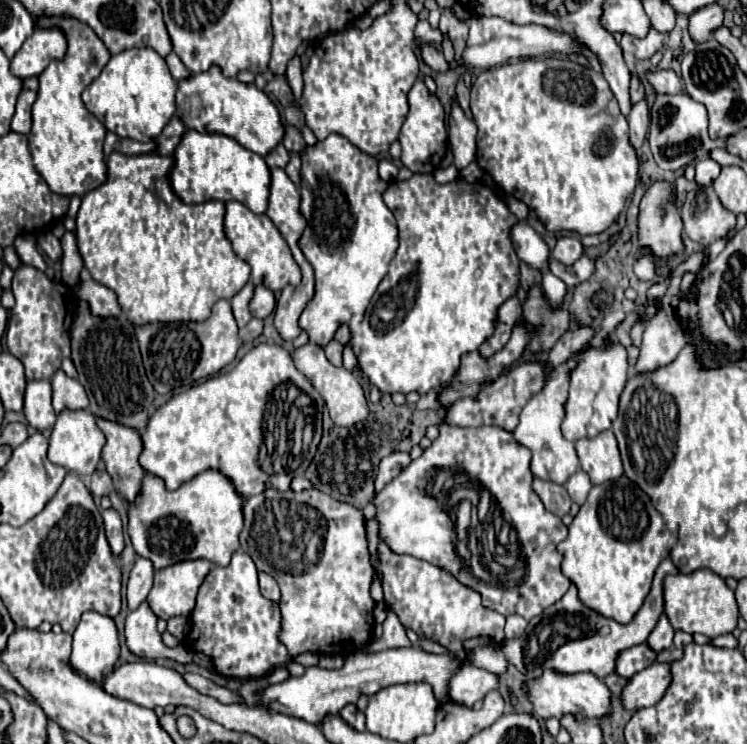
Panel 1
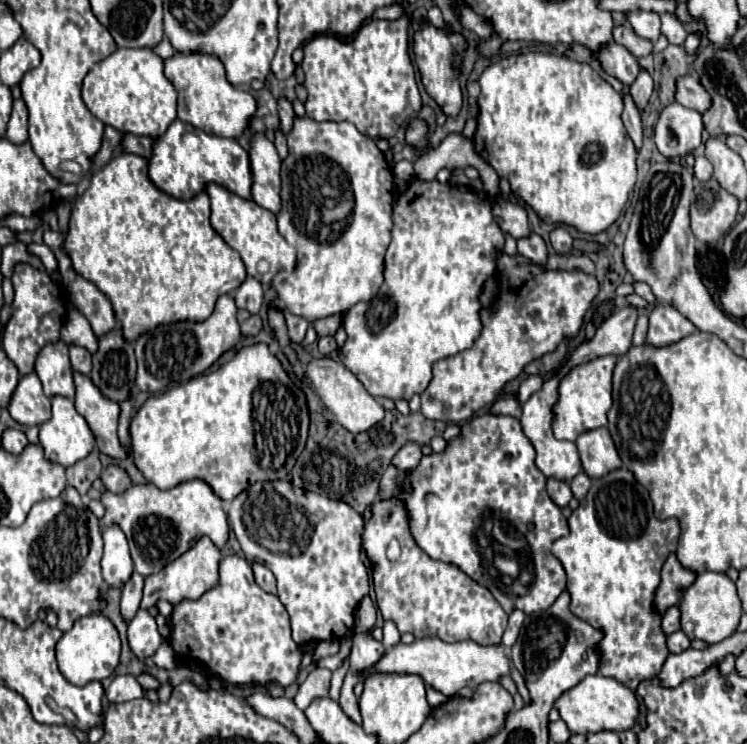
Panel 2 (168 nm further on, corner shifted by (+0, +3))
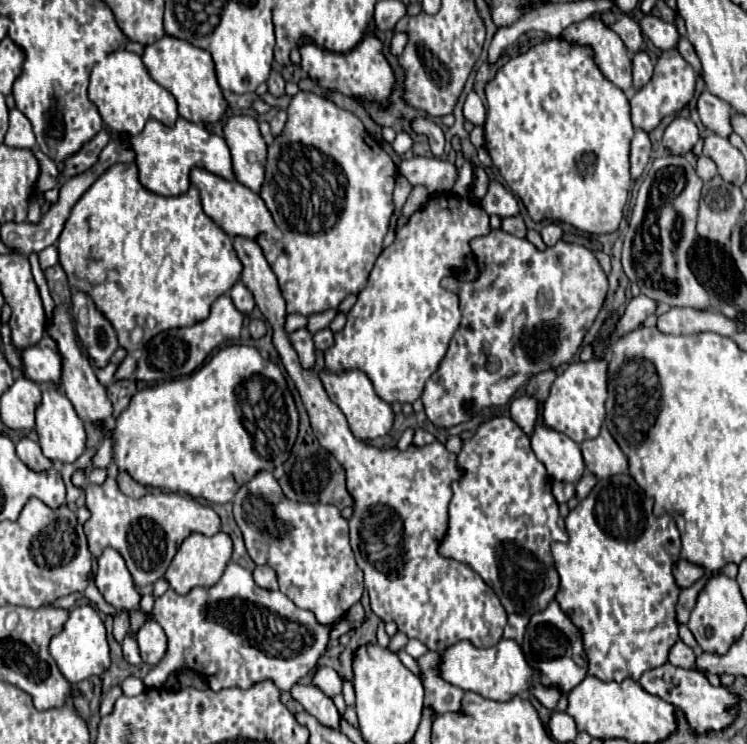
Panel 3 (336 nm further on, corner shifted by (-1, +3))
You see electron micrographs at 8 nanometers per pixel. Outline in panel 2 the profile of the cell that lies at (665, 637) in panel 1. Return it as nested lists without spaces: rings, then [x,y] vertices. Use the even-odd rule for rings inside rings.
[[[672,605],[670,609],[666,609],[664,617],[662,617],[662,631],[666,635],[674,633],[680,629],[680,607],[678,605]]]

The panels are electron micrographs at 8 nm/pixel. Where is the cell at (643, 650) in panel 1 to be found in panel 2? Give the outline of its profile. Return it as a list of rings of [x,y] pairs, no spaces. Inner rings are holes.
[[[620,467],[600,479],[592,481],[592,487],[586,499],[580,501],[580,507],[572,511],[568,519],[570,535],[554,541],[552,555],[562,563],[566,571],[566,591],[570,593],[570,611],[590,623],[594,629],[602,631],[604,637],[596,645],[600,655],[598,673],[616,677],[626,687],[636,689],[640,681],[652,679],[660,673],[666,657],[666,635],[662,633],[662,615],[654,609],[654,593],[660,585],[660,569],[670,553],[678,547],[680,525],[678,519],[660,521],[654,517],[648,491],[638,485],[634,475]]]

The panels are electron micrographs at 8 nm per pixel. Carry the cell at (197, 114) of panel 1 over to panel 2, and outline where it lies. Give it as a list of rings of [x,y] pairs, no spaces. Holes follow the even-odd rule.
[[[174,51],[172,57],[164,59],[164,75],[178,91],[178,119],[206,133],[220,137],[238,137],[246,129],[248,119],[258,109],[250,93],[230,85],[224,75],[224,65],[214,55]]]

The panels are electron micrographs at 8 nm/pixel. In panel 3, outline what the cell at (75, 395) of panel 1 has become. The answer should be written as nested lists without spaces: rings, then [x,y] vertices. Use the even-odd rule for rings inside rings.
[[[45,335],[37,345],[25,349],[23,353],[27,377],[35,383],[61,387],[61,373],[63,373],[63,357],[55,345],[55,339]]]

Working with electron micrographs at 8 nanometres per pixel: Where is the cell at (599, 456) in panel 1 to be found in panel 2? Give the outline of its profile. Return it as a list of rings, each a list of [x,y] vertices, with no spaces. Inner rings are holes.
[[[606,427],[594,429],[590,433],[582,433],[576,439],[576,445],[580,451],[584,473],[592,479],[604,477],[606,473],[610,473],[622,465],[616,445]]]

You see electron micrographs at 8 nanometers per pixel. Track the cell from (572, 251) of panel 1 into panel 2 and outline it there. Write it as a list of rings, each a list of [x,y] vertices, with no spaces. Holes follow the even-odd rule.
[[[556,227],[550,233],[550,243],[552,243],[556,253],[568,253],[572,249],[572,237],[564,227]]]

